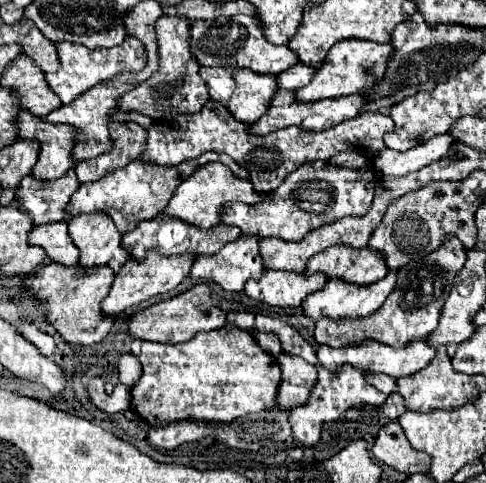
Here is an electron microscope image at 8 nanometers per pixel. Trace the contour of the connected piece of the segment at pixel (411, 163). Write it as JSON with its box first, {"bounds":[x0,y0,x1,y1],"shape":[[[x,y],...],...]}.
{"bounds":[373,133,451,177],"shape":[[[443,133],[409,151],[398,152],[385,148],[378,153],[373,162],[373,169],[381,175],[401,177],[401,175],[419,171],[421,167],[425,167],[433,161],[439,161],[443,155],[447,155],[449,145],[451,145],[451,139],[447,139],[447,133]]]}

